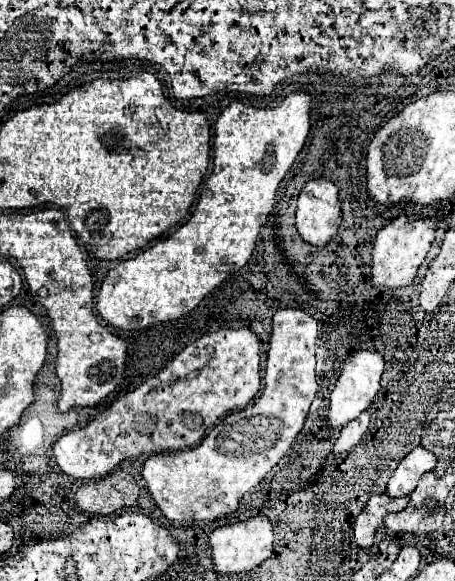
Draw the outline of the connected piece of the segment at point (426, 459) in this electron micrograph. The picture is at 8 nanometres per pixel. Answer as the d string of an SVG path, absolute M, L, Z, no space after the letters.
M416 446L396 468L394 476L390 476L390 482L388 482L388 488L386 488L386 494L388 496L394 496L394 498L400 498L400 496L406 496L410 494L420 476L424 472L430 472L436 468L436 454L426 450L424 446Z

